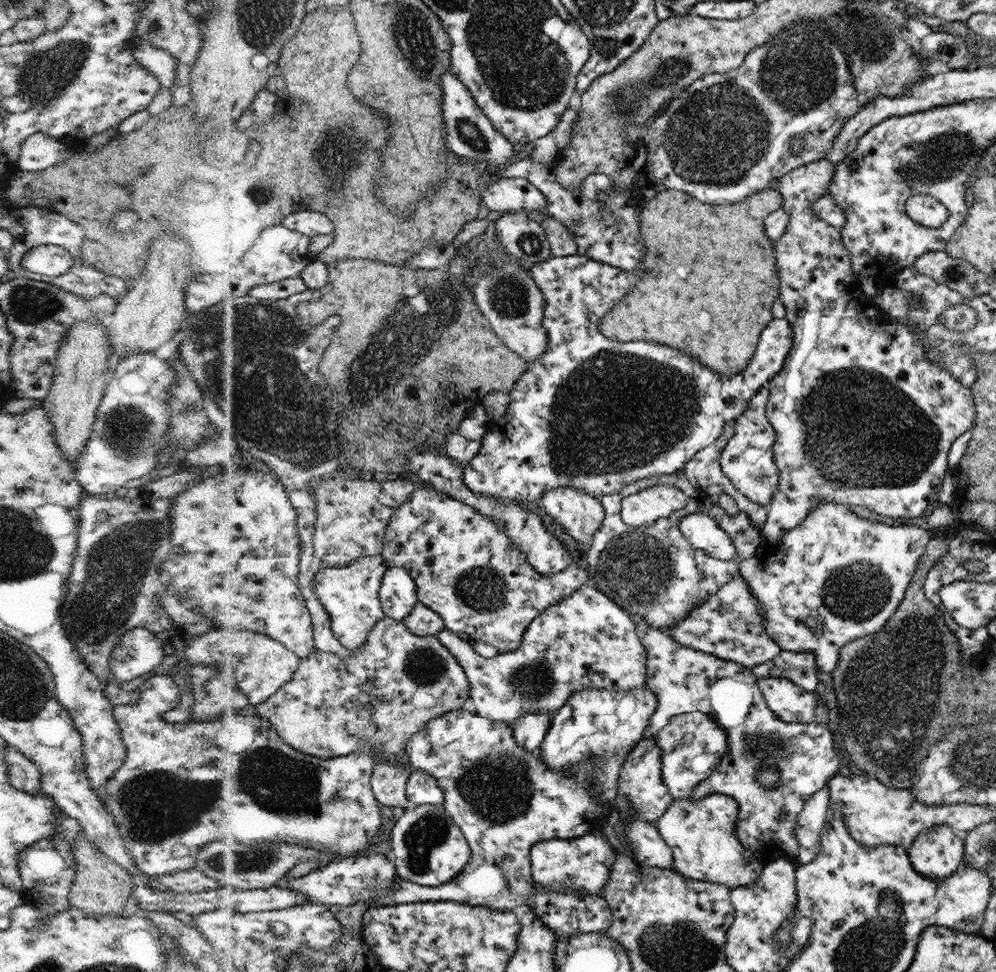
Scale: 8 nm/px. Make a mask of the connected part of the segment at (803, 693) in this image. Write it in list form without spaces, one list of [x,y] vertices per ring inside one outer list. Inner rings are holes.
[[[757,678],[768,706],[789,723],[813,721],[817,708],[816,694],[785,678]]]

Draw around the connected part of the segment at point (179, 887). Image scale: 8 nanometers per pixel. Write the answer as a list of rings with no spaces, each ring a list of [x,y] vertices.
[[[195,868],[182,872],[172,872],[172,874],[156,878],[156,881],[160,887],[172,890],[174,893],[205,893],[206,891],[224,888],[224,886],[219,886],[211,877],[205,876],[204,873]]]

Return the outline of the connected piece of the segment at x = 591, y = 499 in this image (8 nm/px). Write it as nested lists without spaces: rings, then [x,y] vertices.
[[[572,486],[544,492],[538,503],[574,540],[587,544],[606,518],[599,498]]]

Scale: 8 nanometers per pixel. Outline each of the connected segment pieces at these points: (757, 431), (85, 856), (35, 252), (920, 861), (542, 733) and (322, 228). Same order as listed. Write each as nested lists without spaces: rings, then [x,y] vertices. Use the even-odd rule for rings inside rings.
[[[760,388],[755,398],[750,401],[747,410],[743,412],[744,414],[734,421],[735,435],[723,448],[720,460],[723,471],[731,479],[735,488],[756,504],[764,506],[768,506],[772,496],[779,491],[779,470],[775,465],[771,449],[777,434],[768,423],[765,414],[769,396],[768,388]]]
[[[83,833],[72,846],[72,853],[76,856],[76,878],[70,887],[70,906],[84,912],[86,916],[122,916],[126,915],[125,905],[131,896],[134,880],[126,870],[120,868],[114,860],[102,854]]]
[[[41,244],[26,251],[22,257],[22,266],[36,274],[44,276],[62,276],[72,267],[73,256],[63,246]]]
[[[946,824],[924,831],[907,852],[915,869],[936,881],[953,875],[967,860],[963,835]]]
[[[527,712],[513,726],[515,740],[527,750],[538,750],[551,728],[553,715],[552,712],[546,714]]]
[[[314,210],[295,211],[283,222],[288,228],[301,232],[306,236],[316,237],[334,234],[335,224],[328,214]]]

